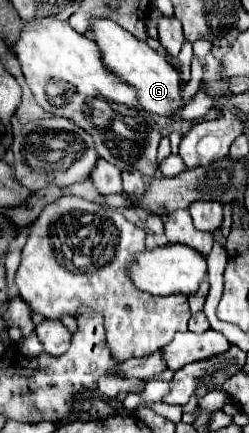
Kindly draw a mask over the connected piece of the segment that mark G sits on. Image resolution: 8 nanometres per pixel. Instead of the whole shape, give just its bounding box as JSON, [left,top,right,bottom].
[85,18,183,118]

